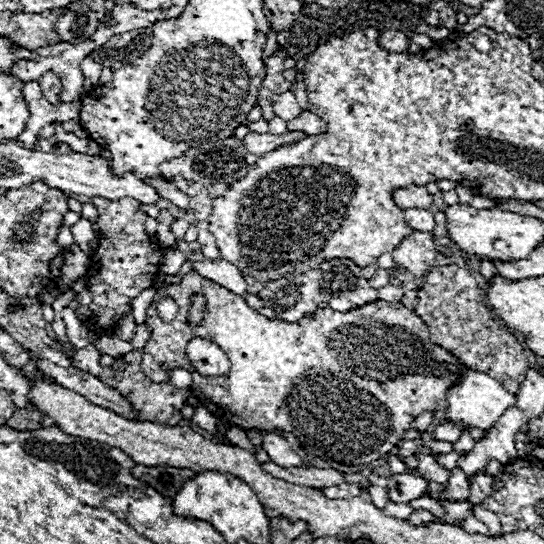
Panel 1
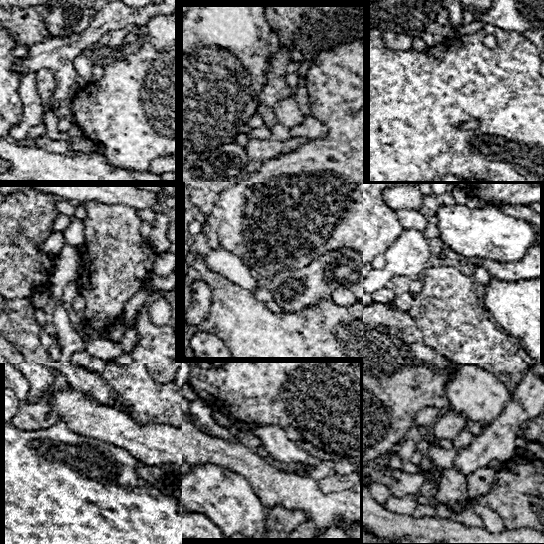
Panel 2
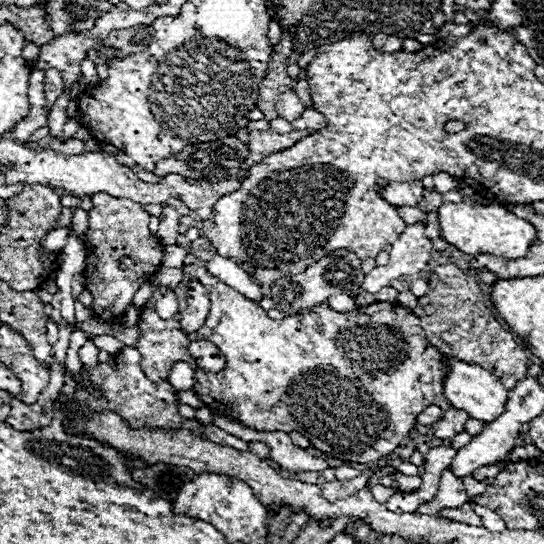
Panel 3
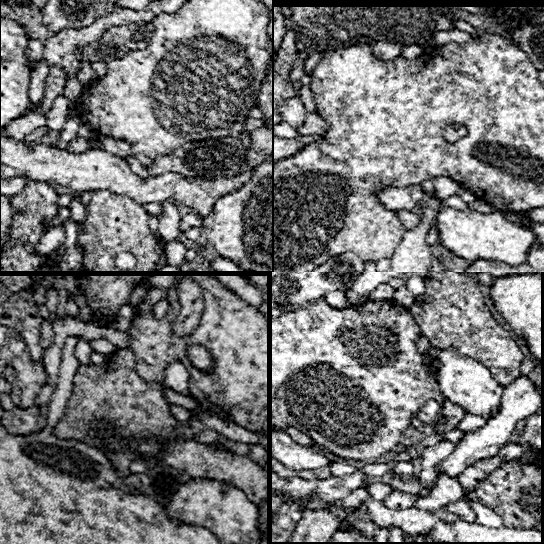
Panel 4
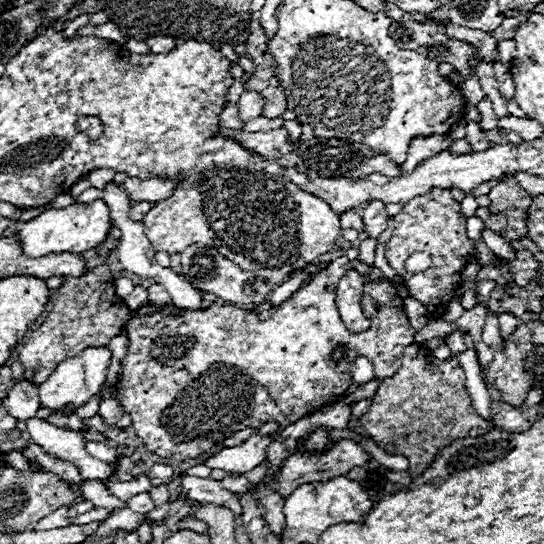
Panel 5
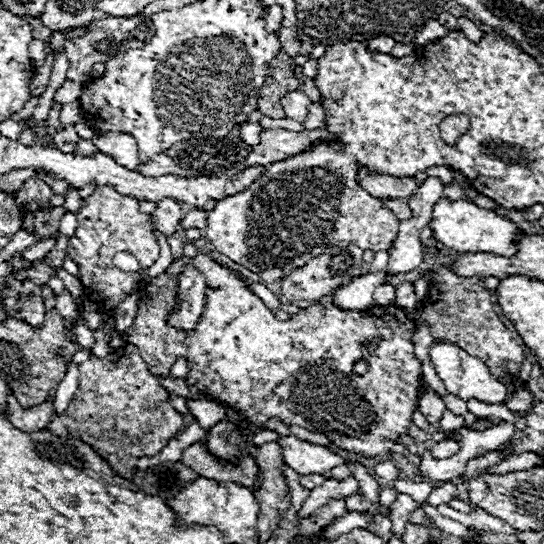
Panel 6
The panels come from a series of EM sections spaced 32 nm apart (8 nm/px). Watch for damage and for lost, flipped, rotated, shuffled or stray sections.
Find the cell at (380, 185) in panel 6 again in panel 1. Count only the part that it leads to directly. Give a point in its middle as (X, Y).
(409, 197)

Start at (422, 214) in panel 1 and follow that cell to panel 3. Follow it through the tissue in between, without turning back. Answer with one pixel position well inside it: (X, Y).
(410, 215)

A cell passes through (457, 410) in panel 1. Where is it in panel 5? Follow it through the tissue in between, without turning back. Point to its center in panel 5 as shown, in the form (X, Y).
(75, 380)

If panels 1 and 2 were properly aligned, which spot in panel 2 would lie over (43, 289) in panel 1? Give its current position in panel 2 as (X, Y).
(36, 294)

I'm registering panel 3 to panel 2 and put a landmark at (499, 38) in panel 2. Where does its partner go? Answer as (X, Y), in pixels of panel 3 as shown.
(492, 39)

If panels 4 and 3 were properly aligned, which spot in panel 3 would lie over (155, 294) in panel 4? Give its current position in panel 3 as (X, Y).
(160, 291)

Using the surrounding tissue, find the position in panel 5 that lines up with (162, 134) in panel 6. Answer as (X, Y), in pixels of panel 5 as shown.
(381, 134)

